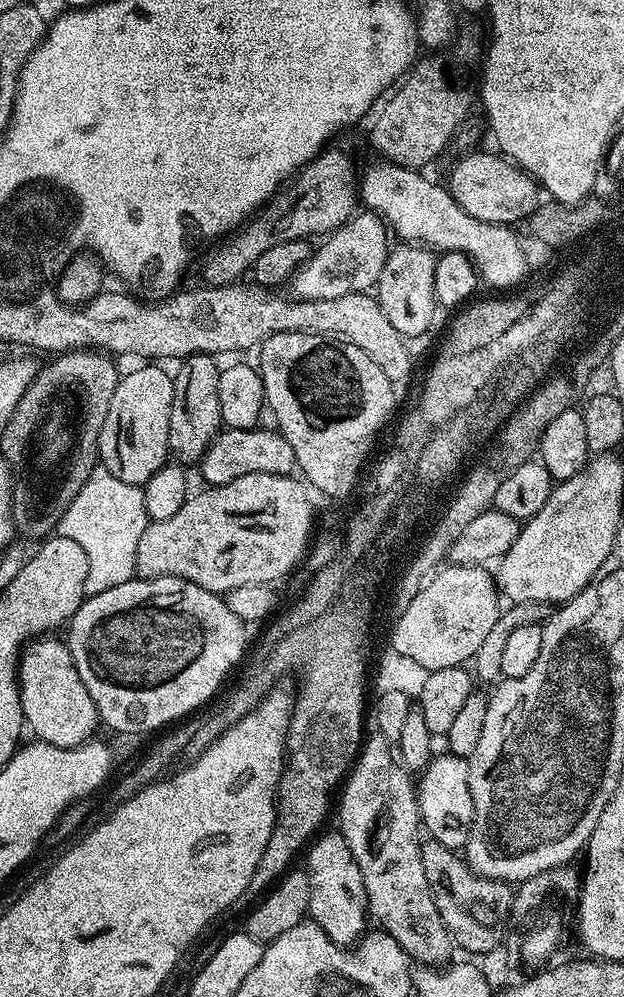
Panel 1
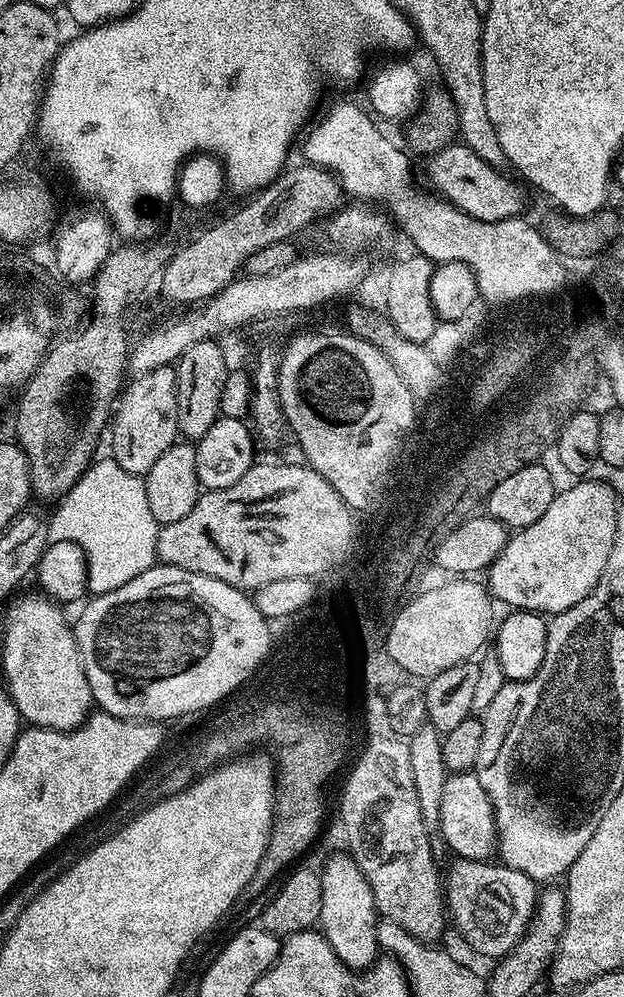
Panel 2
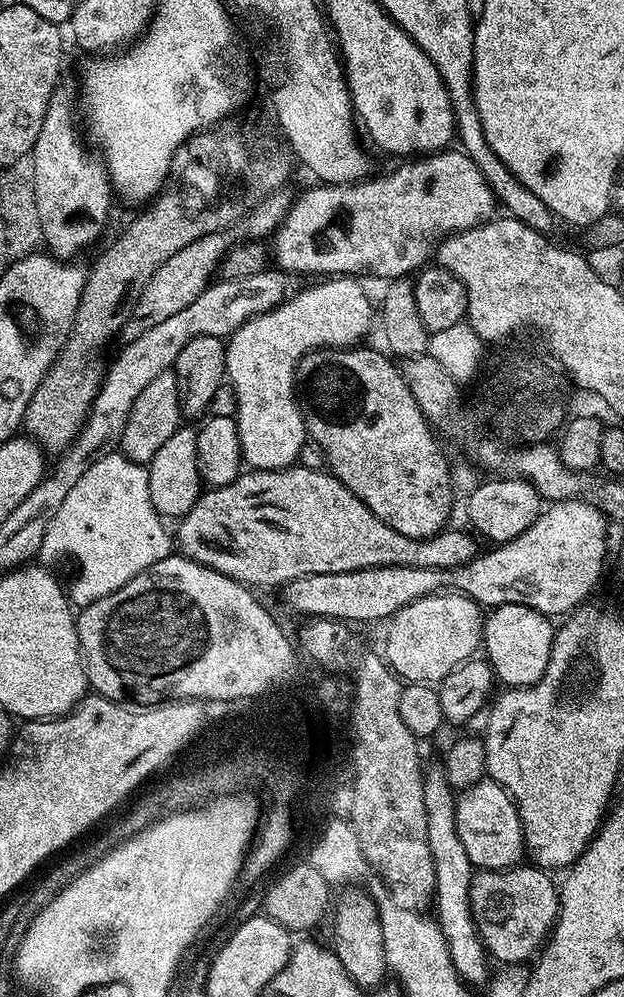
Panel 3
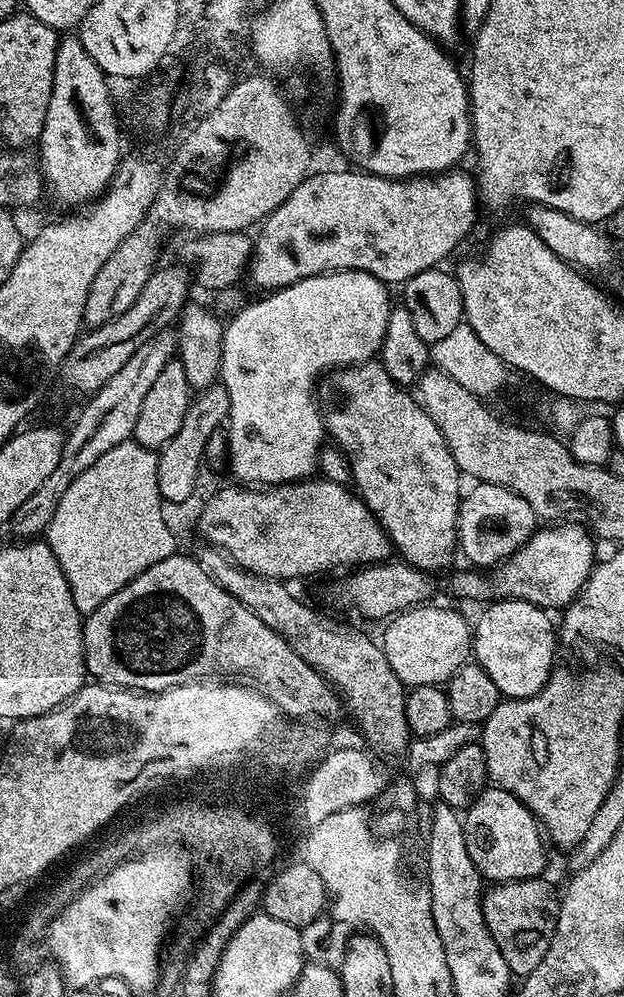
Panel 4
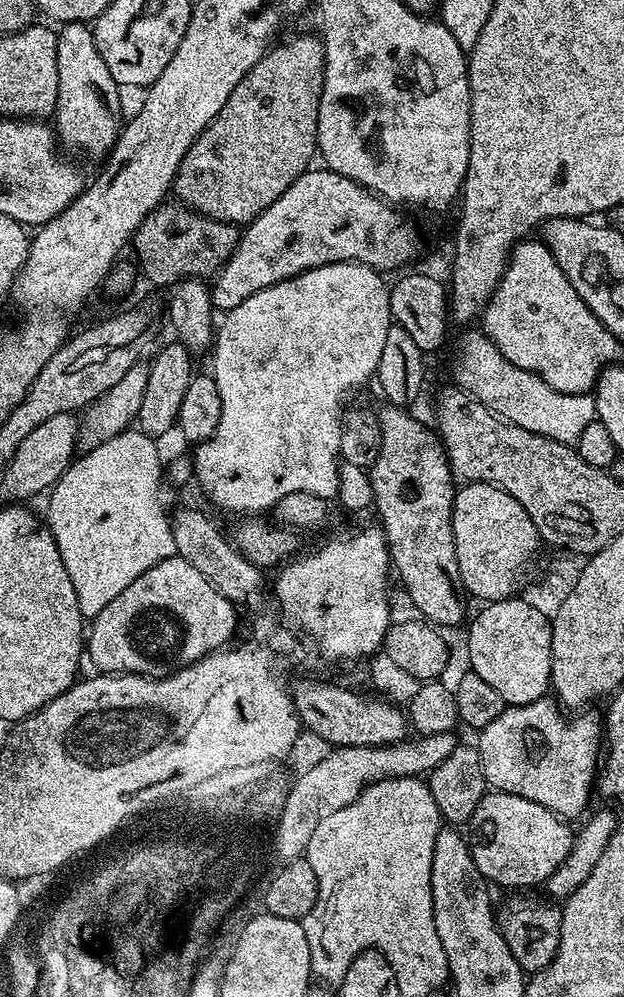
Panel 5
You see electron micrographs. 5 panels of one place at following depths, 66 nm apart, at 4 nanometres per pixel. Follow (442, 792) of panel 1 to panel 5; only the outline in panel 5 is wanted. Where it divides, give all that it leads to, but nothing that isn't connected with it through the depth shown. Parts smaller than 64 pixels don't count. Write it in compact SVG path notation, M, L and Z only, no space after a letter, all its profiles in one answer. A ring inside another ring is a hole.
M485 791L482 802L474 810L466 825L466 841L472 858L481 875L489 885L497 884L500 888L516 888L512 890L532 890L535 884L543 885L558 870L558 866L570 854L570 846L574 835L573 829L568 829L563 819L546 806L538 802L530 802L518 794Z

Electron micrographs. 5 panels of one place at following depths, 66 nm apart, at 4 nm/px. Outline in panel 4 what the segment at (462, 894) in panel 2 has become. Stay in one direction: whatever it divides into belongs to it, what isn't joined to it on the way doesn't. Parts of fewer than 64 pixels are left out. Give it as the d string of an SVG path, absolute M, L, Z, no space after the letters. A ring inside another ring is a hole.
M544 879L496 882L489 887L492 889L488 888L483 893L481 910L486 926L516 978L529 976L538 967L538 962L546 958L546 950L550 950L550 942L558 926L560 896L552 889L551 882Z

